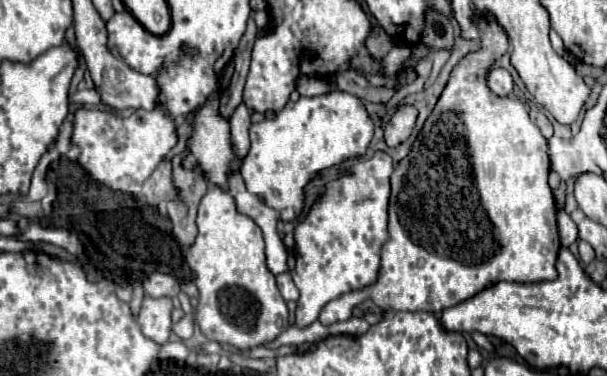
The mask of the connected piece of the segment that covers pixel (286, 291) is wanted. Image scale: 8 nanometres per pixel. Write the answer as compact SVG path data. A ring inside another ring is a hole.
M280 273L276 277L276 283L278 283L278 289L280 289L280 293L286 301L296 301L298 299L298 289L296 289L290 273Z

